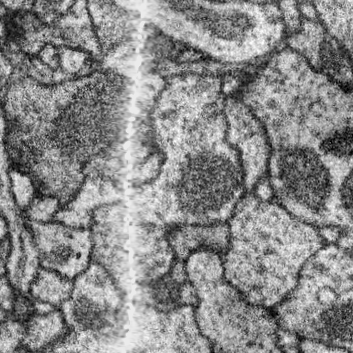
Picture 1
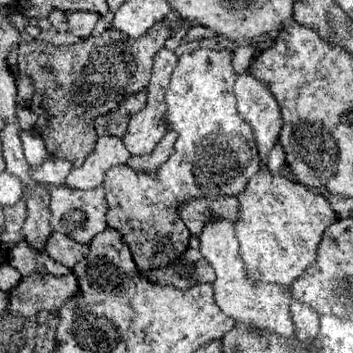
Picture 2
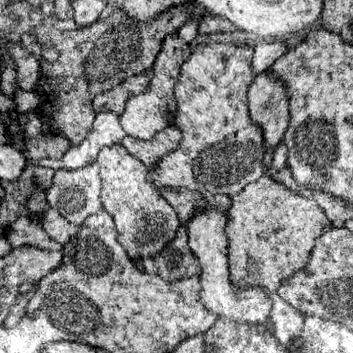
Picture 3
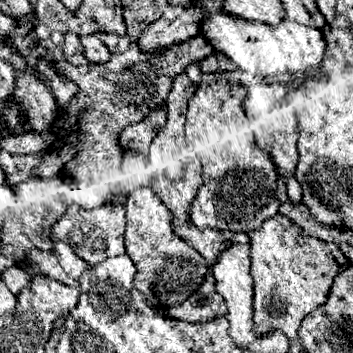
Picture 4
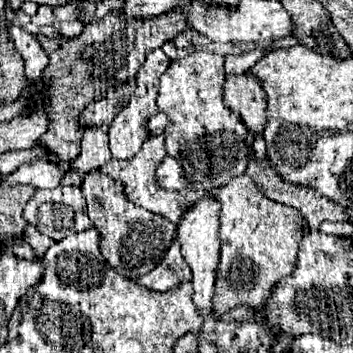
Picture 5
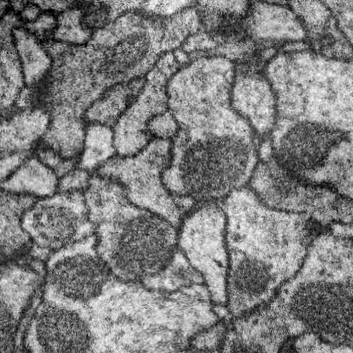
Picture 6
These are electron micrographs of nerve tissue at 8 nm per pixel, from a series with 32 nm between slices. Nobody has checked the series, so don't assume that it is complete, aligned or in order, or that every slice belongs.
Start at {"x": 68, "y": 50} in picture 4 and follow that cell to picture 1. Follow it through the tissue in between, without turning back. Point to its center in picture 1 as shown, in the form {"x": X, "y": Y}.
{"x": 49, "y": 54}

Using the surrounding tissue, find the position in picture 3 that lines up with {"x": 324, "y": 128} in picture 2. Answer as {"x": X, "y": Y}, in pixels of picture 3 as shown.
{"x": 328, "y": 128}

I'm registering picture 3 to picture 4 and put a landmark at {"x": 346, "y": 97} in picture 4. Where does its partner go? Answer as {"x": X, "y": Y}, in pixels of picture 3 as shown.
{"x": 338, "y": 59}

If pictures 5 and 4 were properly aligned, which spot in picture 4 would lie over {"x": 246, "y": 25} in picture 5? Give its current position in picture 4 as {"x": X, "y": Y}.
{"x": 283, "y": 52}

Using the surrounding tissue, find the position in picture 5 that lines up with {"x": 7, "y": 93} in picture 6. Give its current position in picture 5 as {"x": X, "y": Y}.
{"x": 7, "y": 91}

